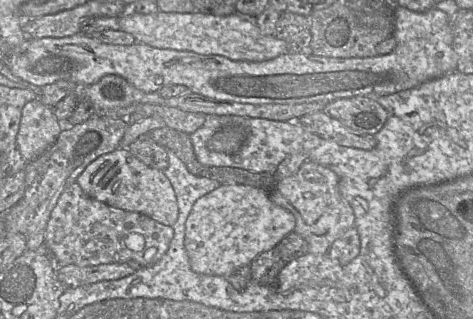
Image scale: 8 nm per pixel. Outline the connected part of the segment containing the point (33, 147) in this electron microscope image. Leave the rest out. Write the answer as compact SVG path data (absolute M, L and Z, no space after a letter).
M35 99L22 108L16 148L28 164L44 153L63 130L53 108Z

